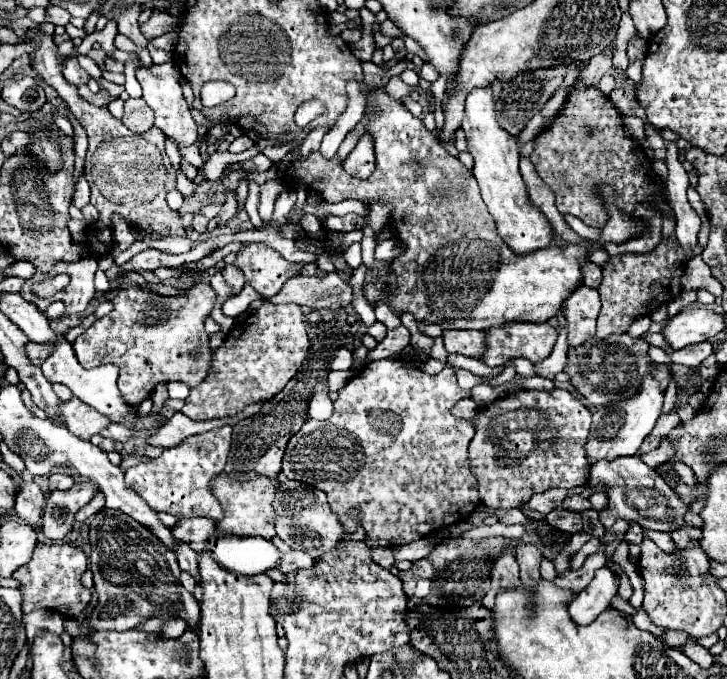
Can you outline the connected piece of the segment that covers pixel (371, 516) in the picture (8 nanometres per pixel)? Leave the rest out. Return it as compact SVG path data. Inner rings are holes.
M402 358L368 362L360 374L340 388L330 420L306 420L290 438L282 460L282 474L326 492L330 508L338 514L346 534L354 534L362 526L368 548L396 548L462 522L478 508L480 498L476 478L468 468L468 444L474 438L474 424L458 420L450 412L458 398L468 398L468 392L456 382L456 368L428 374L416 362ZM348 508L360 508L360 522L350 520Z

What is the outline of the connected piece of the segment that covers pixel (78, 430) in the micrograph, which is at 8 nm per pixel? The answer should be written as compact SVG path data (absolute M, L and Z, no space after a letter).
M72 398L70 402L60 402L60 414L64 416L66 428L82 440L90 440L94 434L110 424L108 418L104 418L98 410L86 406L78 398Z

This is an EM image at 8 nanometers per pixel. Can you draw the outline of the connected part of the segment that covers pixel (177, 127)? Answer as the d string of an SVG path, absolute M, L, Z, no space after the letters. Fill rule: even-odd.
M172 62L166 64L152 64L152 66L140 66L136 70L136 80L142 86L142 98L146 100L146 104L154 110L156 114L156 126L168 136L172 138L178 146L190 146L192 140L196 140L196 122L190 114L190 108L182 96L182 88L180 88L180 74L178 68Z

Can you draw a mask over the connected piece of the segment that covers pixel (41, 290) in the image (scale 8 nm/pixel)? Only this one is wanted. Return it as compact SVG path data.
M58 274L58 276L54 276L54 278L48 278L48 280L42 280L42 282L32 284L30 290L32 290L32 294L36 294L36 296L48 298L48 296L60 292L64 286L68 286L68 280L70 280L68 274Z

